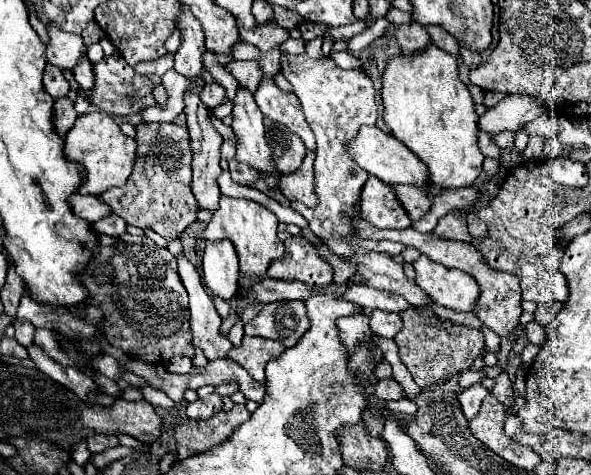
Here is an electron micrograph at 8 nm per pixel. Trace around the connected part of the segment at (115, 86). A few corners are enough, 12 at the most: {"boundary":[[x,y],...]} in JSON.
{"boundary":[[115,53],[95,63],[91,103],[111,115],[155,105],[153,83]]}

